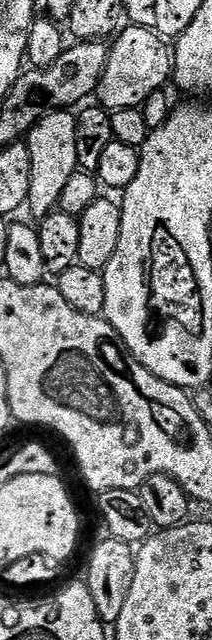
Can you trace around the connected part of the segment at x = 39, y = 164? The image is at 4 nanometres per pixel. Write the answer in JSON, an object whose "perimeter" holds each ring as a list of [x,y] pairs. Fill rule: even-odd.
{"perimeter":[[[52,110],[41,117],[37,126],[27,133],[25,143],[33,158],[33,178],[29,186],[27,204],[42,218],[59,208],[61,190],[79,167],[79,122],[76,113],[71,110]]]}

